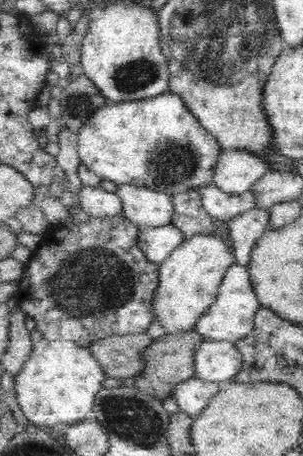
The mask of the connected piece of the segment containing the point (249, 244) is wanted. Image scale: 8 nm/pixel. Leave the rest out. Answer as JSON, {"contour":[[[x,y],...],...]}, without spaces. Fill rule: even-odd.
{"contour":[[[257,206],[228,221],[229,236],[236,249],[236,265],[249,266],[257,241],[267,230],[271,230],[271,208]]]}

